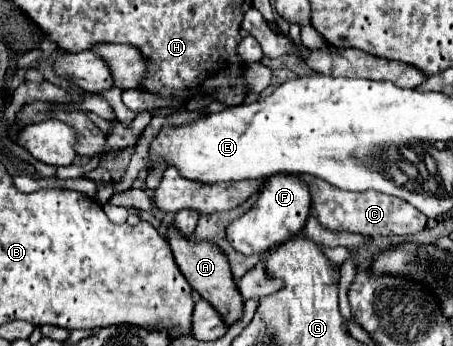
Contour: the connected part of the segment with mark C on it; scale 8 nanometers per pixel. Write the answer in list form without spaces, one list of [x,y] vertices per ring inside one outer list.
[[[301,175],[301,179],[309,183],[313,199],[313,215],[329,231],[351,231],[361,235],[415,235],[425,229],[427,223],[425,215],[417,207],[399,197],[391,197],[379,191],[361,191],[361,193],[343,191],[311,175]]]

